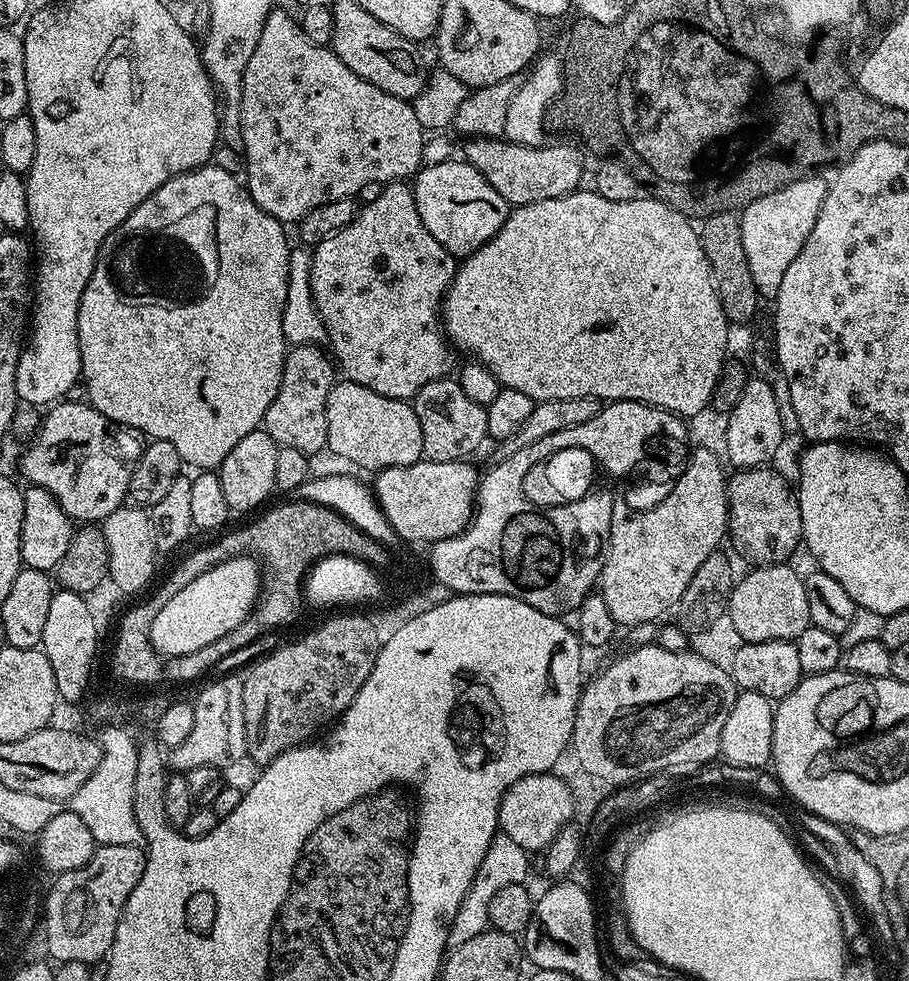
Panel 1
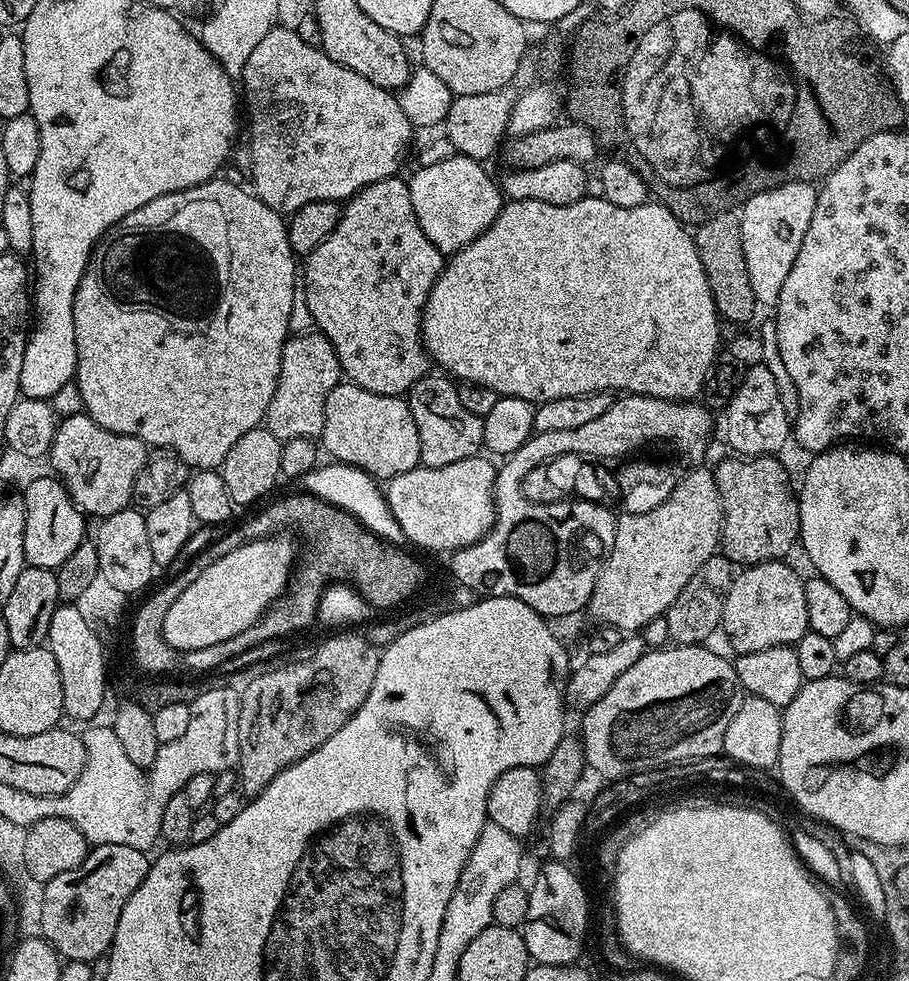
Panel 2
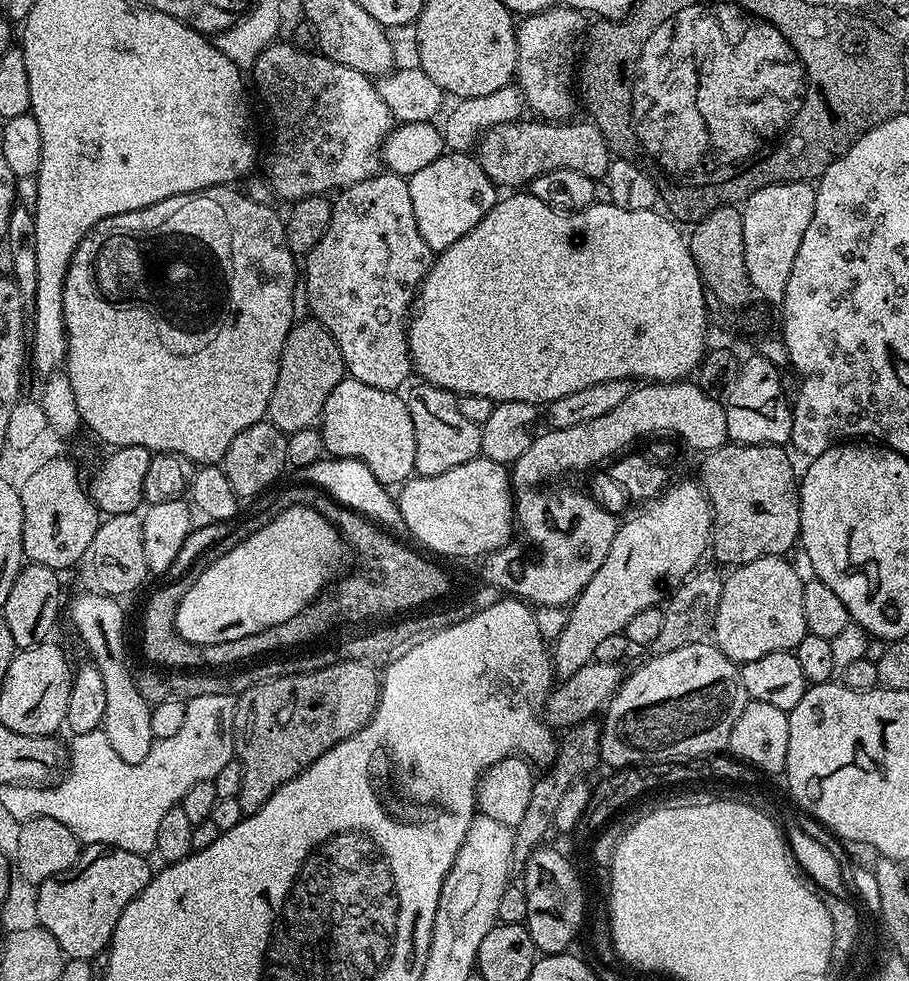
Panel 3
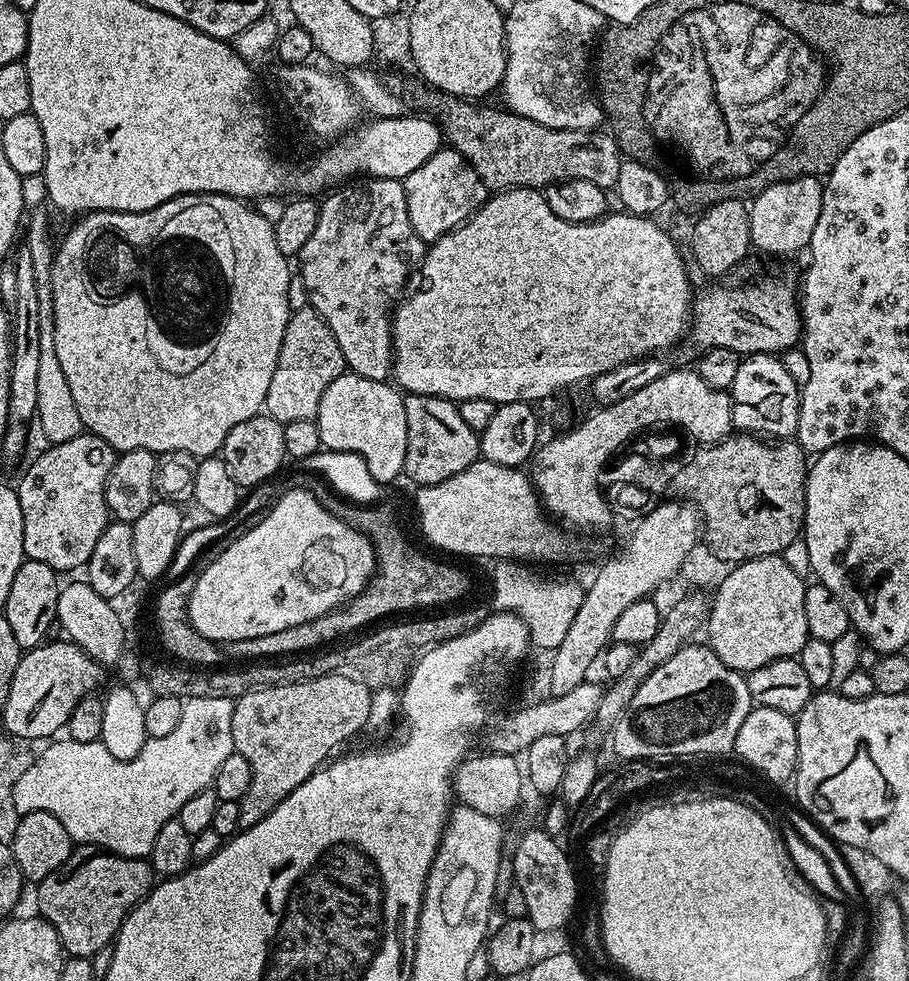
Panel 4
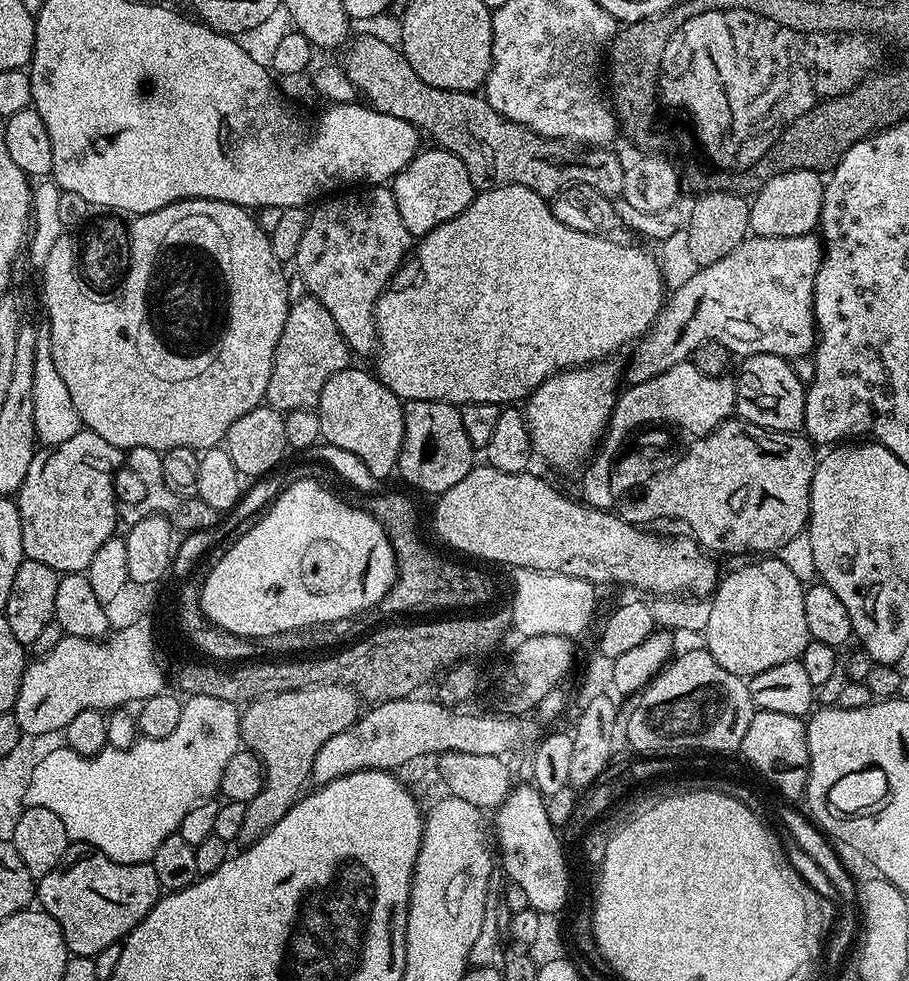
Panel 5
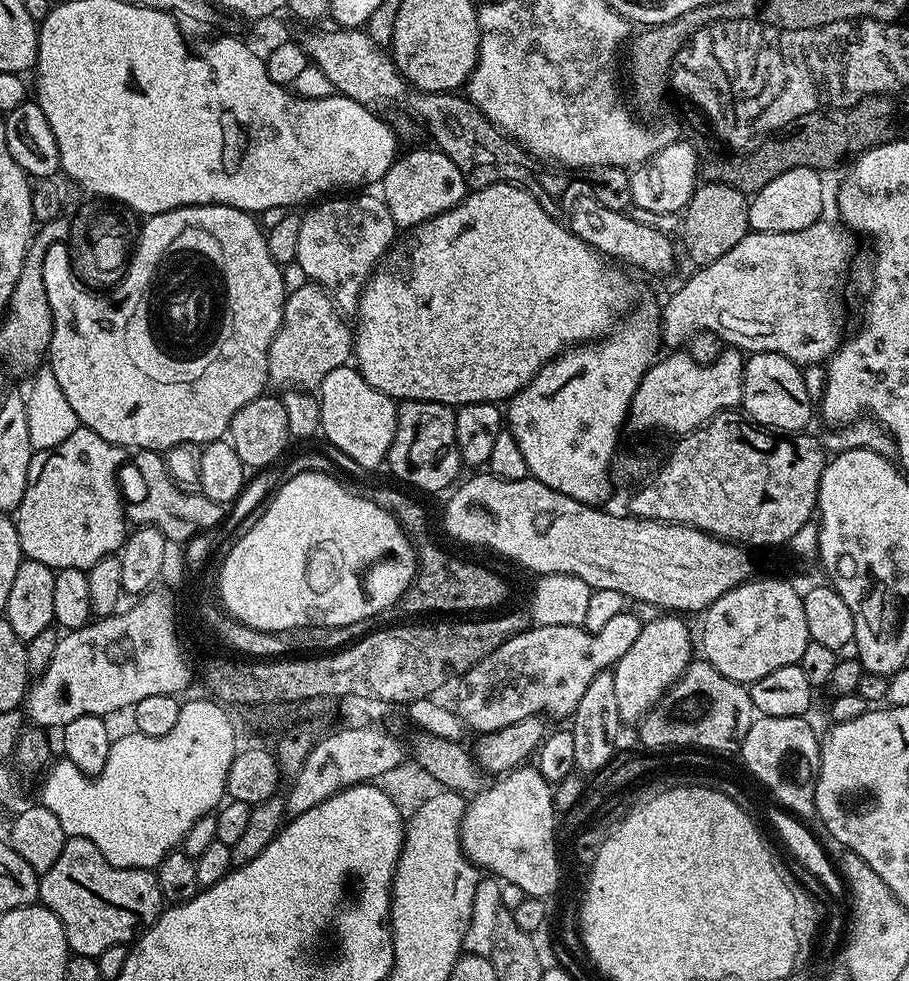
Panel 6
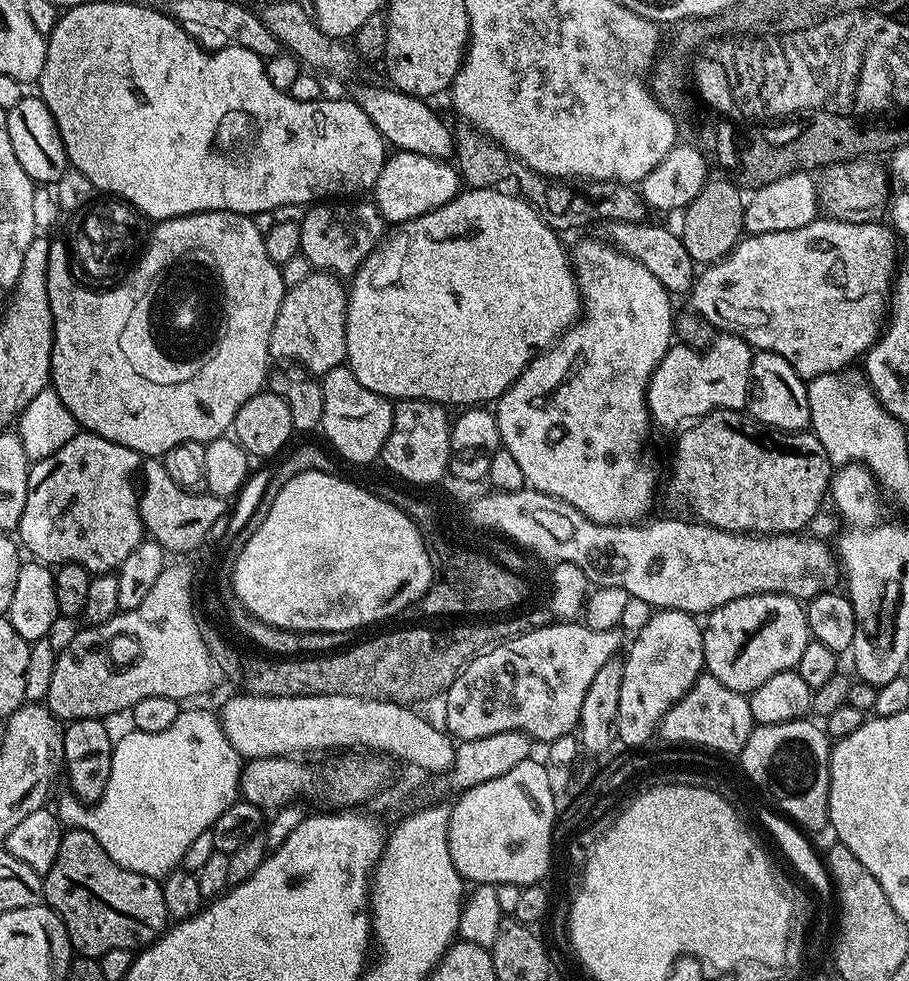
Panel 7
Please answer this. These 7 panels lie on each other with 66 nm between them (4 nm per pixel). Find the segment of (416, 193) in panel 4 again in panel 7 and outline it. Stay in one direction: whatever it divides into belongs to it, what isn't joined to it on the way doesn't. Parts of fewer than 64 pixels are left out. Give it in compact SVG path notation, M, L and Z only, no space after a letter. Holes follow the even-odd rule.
M396 150L385 159L382 174L378 174L374 203L384 221L395 226L410 222L422 214L430 214L430 210L438 210L438 206L446 206L446 202L453 200L461 191L460 173L448 160Z

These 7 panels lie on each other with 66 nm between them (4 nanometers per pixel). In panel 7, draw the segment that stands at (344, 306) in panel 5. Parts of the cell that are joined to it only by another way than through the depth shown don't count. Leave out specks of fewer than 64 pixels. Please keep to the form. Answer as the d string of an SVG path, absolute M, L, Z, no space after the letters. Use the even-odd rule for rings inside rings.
M352 198L347 202L317 202L307 209L299 221L302 242L300 256L312 263L313 269L333 272L341 278L351 278L362 262L386 235L386 222L375 203L368 198Z

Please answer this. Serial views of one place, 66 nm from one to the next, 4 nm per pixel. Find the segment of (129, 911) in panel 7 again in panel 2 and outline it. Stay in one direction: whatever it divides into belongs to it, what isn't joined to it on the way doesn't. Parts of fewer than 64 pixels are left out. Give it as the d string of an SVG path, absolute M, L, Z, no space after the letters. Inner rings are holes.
M98 844L89 851L88 857L74 870L50 878L44 885L45 894L42 903L42 932L45 940L60 953L65 961L87 960L96 962L111 949L112 939L118 930L118 918L122 918L122 906L130 902L130 894L146 878L150 867L148 852L134 850L134 846L117 844Z

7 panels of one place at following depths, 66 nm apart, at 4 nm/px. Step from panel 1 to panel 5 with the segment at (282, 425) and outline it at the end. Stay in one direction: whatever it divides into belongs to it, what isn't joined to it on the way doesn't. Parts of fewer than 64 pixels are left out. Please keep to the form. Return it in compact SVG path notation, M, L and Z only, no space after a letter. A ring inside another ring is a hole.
M304 294L301 300L293 299L288 305L286 326L282 326L282 338L278 338L274 366L266 386L267 407L277 408L282 414L303 408L315 409L322 386L326 386L334 374L349 367L348 359L348 343L342 338L334 318L330 318L330 310L310 294Z

